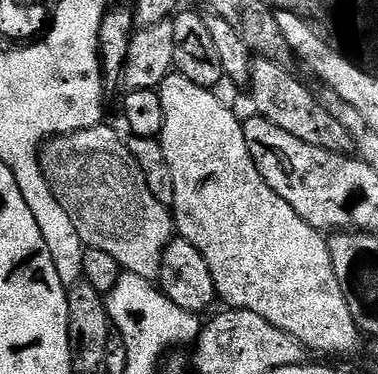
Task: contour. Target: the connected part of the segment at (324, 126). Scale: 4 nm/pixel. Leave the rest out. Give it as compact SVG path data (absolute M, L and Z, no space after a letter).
M259 60L251 67L249 91L255 101L258 117L268 118L277 128L289 132L289 136L297 136L297 140L305 140L305 144L320 146L332 150L335 154L350 155L355 149L353 140L345 128L341 128L338 120L333 120L329 112L319 102L318 97L307 86L302 86L285 65L278 61Z

